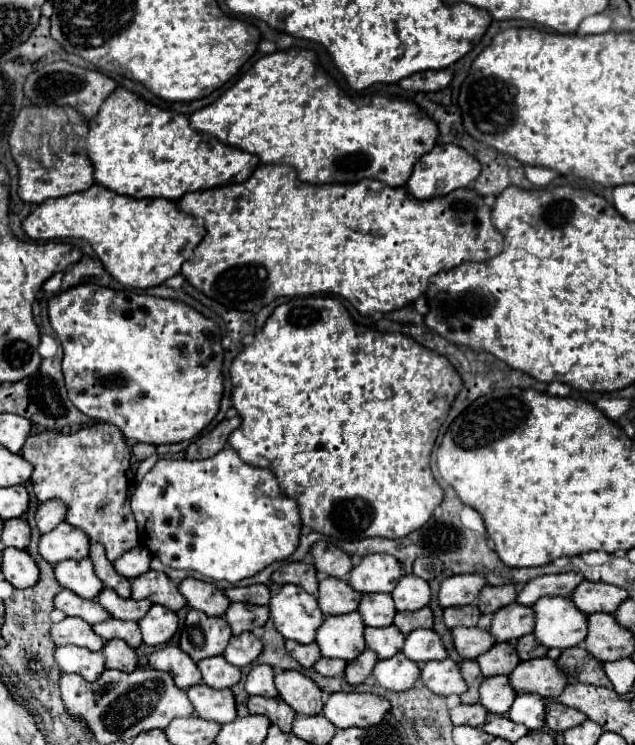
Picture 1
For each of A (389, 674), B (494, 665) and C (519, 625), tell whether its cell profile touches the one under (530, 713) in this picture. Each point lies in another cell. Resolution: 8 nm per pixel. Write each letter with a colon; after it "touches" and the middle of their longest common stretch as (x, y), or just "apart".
A: apart
B: apart
C: apart

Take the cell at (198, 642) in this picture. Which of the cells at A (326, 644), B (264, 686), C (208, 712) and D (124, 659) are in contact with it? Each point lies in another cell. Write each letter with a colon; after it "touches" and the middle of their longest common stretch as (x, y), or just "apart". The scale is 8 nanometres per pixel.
A: apart
B: apart
C: apart
D: apart

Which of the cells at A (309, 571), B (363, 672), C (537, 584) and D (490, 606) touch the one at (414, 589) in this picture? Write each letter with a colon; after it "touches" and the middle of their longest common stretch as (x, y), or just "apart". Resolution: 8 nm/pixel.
A: apart
B: apart
C: apart
D: apart

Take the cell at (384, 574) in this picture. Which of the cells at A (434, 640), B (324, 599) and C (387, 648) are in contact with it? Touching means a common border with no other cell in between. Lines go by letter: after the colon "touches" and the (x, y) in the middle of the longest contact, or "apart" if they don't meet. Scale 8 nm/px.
A: apart
B: touches (354, 588)
C: apart

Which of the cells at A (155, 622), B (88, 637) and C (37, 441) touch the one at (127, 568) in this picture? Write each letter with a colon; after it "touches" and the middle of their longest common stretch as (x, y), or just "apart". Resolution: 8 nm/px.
A: apart
B: apart
C: touches (126, 551)

